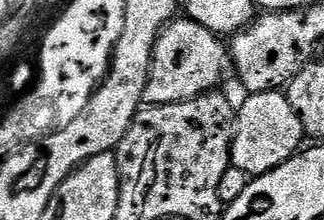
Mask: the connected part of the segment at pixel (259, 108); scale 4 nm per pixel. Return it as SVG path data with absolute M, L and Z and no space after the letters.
M284 91L254 92L237 108L237 123L233 129L231 164L256 178L283 166L292 156L302 151L307 137L299 114L291 110L291 102Z

